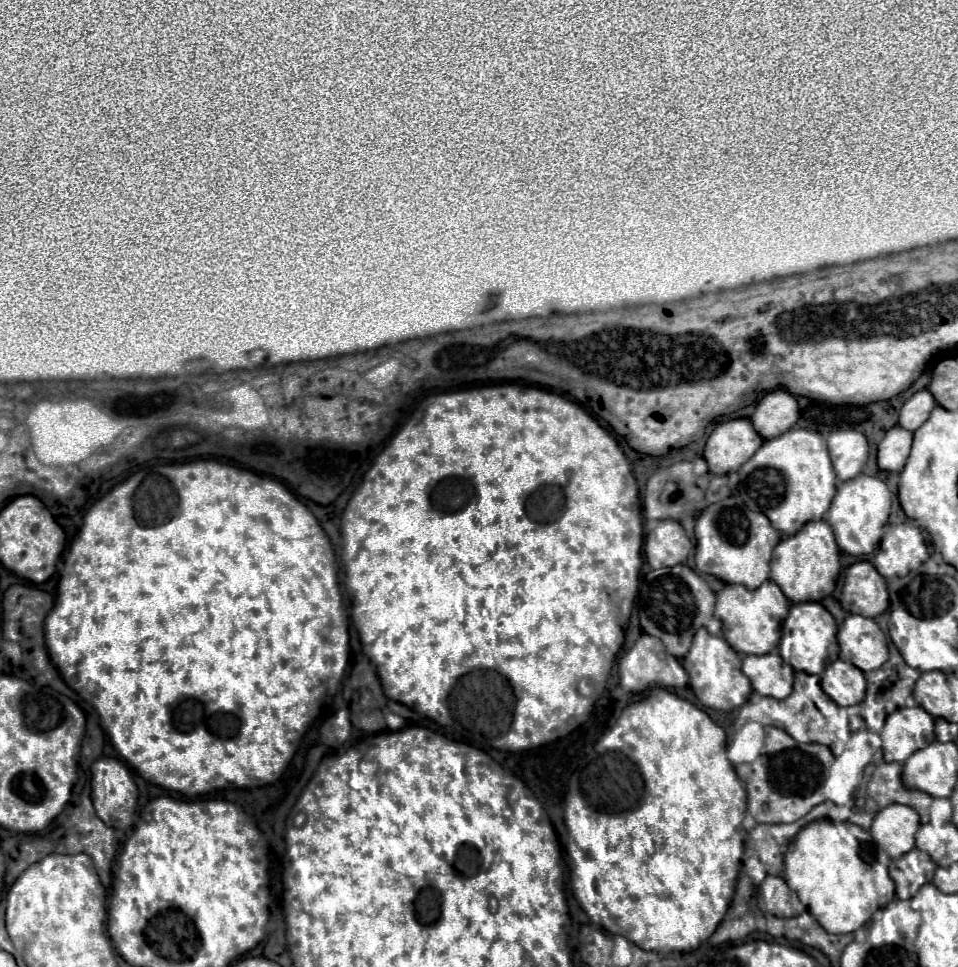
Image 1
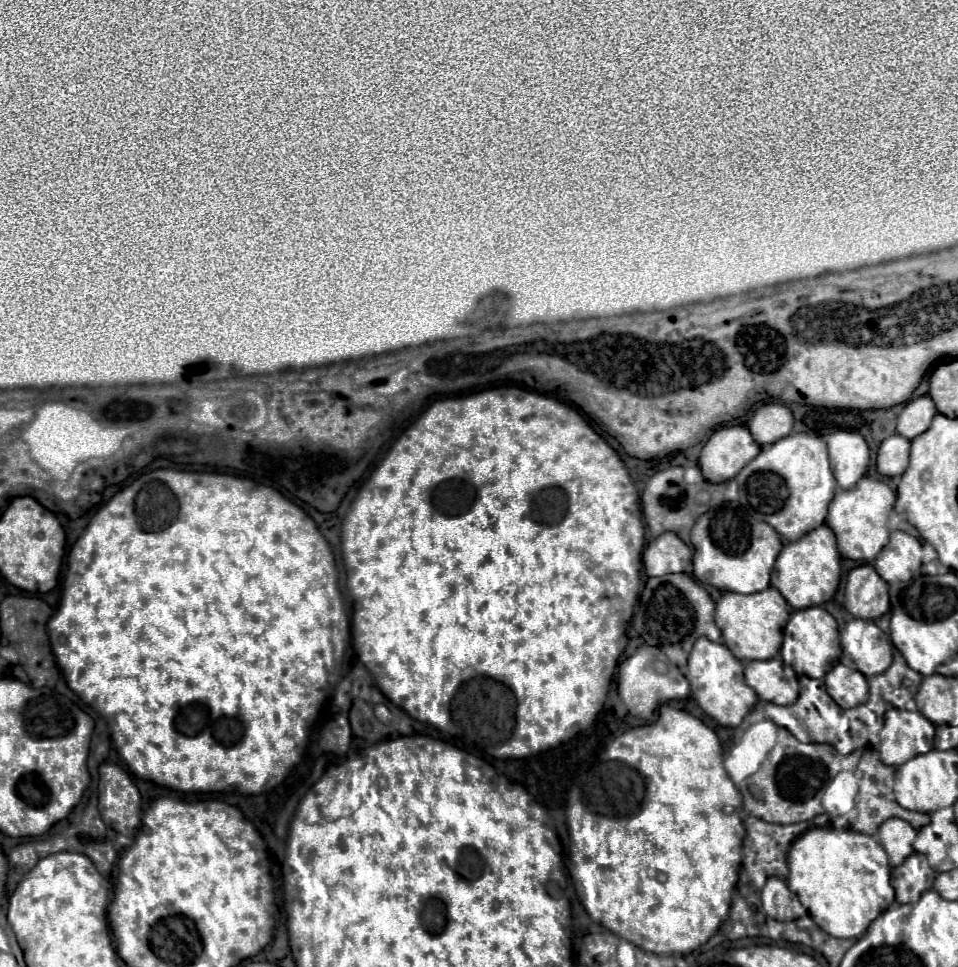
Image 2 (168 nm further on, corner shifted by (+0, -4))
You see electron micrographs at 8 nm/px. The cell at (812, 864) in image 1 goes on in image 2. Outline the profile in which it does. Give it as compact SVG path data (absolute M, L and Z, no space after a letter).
M813 827L793 843L787 863L789 889L799 895L799 901L809 911L811 919L833 937L859 937L867 931L871 921L895 901L895 891L889 883L891 869L887 853L871 835Z

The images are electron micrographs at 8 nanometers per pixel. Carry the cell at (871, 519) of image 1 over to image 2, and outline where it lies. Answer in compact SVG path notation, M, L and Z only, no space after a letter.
M861 477L855 489L839 489L831 501L827 525L837 537L837 547L842 557L871 563L889 541L889 513L895 505L895 493L883 481Z

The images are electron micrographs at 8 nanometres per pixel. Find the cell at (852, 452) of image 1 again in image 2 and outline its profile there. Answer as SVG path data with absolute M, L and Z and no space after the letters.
M835 431L827 437L833 475L841 489L853 489L867 473L869 447L859 433Z

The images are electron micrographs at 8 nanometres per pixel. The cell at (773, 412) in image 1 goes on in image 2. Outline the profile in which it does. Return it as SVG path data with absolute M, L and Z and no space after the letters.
M767 403L755 411L749 421L749 431L759 445L775 443L787 437L793 429L793 415L785 405Z

